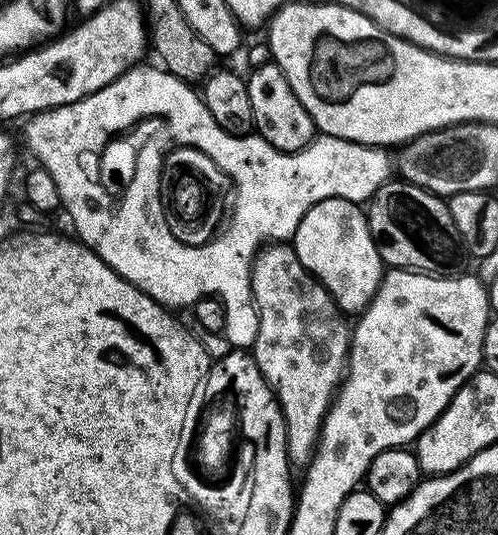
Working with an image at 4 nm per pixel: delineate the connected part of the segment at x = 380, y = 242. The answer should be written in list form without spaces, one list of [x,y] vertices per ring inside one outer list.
[[[392,178],[371,197],[369,207],[371,236],[384,265],[428,274],[447,274],[458,269],[455,267],[459,264],[461,241],[444,197],[408,180]]]

